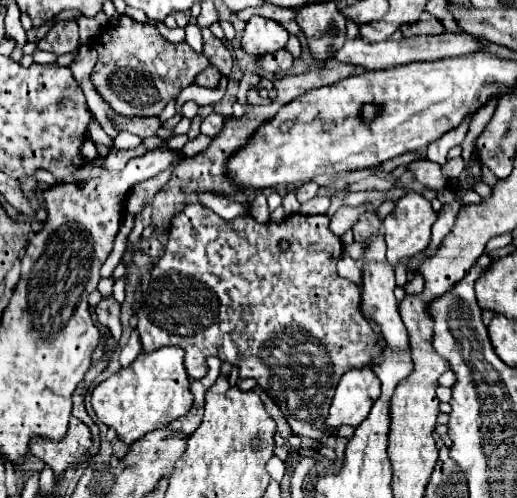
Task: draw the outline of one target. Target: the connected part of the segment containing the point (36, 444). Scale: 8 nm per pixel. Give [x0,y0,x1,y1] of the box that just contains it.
[30,417,92,475]

